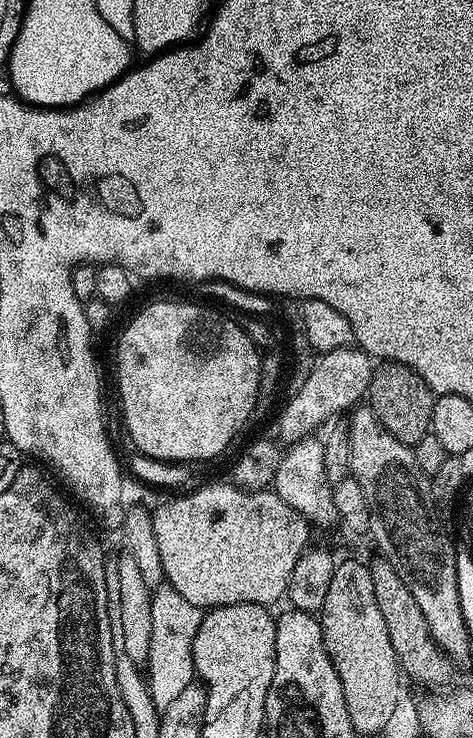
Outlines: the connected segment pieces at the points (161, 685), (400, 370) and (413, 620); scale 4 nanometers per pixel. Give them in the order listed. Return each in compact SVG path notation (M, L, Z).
M167 582L156 588L151 593L151 598L151 631L149 656L146 661L146 679L154 706L156 709L165 710L177 700L178 694L182 694L182 690L189 688L197 679L192 655L194 654L194 636L198 634L198 626L202 626L204 612L198 606L194 606L194 602L186 602L186 598L182 598L182 594L178 594L178 590L174 590Z
M391 362L377 363L372 370L366 400L378 422L390 434L394 434L398 442L414 446L423 436L429 435L436 396L429 384L410 366Z
M376 558L367 571L374 580L374 597L377 599L379 609L382 610L383 621L386 622L401 673L407 679L409 676L414 683L428 688L424 690L436 690L441 686L451 685L448 683L452 680L453 661L449 660L448 655L434 642L422 618L422 610L418 610L418 602L414 602L414 594L410 594L406 582L398 578L398 570L394 570L394 566L390 566L388 560Z

